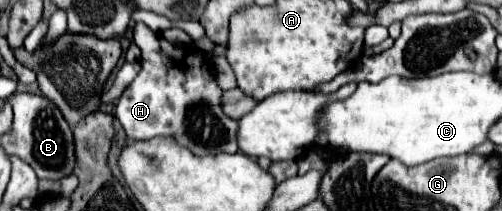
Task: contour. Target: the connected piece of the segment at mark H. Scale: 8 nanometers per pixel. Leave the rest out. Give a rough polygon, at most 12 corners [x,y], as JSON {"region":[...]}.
{"region":[[135,23],[141,73],[115,117],[127,137],[173,135],[237,153],[207,59]]}

